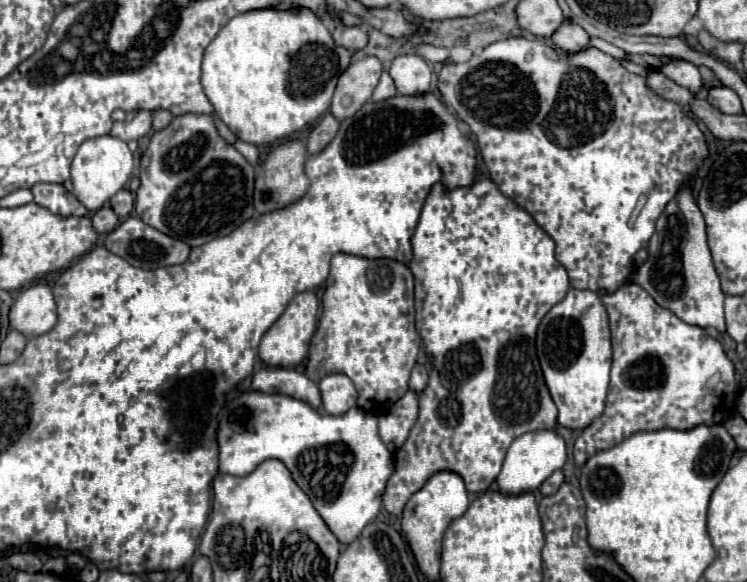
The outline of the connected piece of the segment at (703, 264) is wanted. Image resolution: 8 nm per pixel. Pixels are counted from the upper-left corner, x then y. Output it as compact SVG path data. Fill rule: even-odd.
M690 190L678 192L660 214L656 232L648 242L648 258L634 270L632 280L642 286L662 308L672 310L684 322L702 328L712 326L716 330L726 330L722 312L726 294L722 292L718 274L712 266L704 218Z

